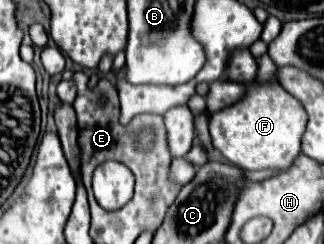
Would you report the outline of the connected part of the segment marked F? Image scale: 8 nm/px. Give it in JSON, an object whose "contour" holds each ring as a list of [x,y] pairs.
{"contour":[[[253,80],[245,84],[245,96],[225,110],[209,116],[209,134],[215,150],[243,170],[289,168],[301,152],[301,138],[307,126],[307,112],[279,82]]]}

